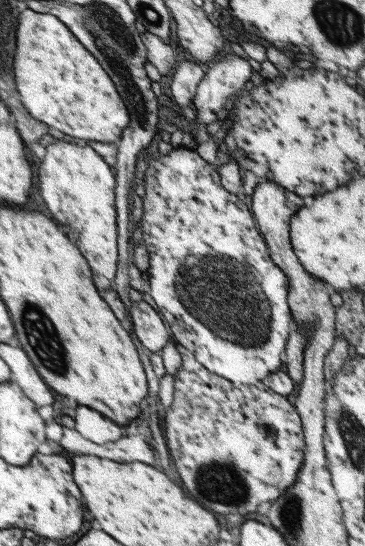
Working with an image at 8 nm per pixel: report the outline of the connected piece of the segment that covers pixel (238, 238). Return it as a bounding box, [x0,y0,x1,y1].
[140,146,295,388]

